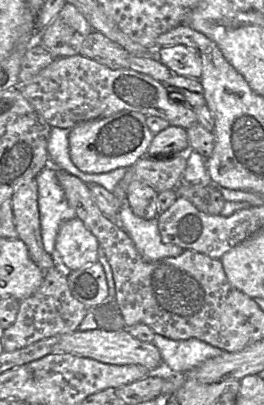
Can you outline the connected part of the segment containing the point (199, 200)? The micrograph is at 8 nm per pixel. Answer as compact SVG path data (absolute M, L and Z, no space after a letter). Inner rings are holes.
M182 179L174 190L177 198L182 197L189 200L199 211L209 215L219 215L225 205L226 200L223 198L218 187L221 186L215 185L210 179L198 184L191 184Z

